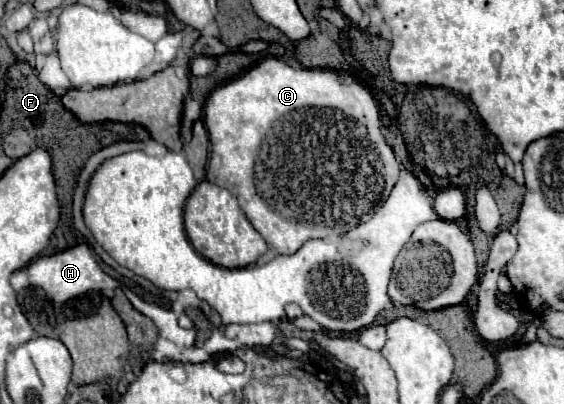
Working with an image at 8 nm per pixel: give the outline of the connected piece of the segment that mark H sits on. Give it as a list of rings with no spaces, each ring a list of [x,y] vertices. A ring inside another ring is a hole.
[[[78,244],[74,248],[58,252],[54,256],[36,258],[36,260],[32,260],[26,266],[26,274],[28,274],[32,286],[42,288],[54,302],[60,302],[60,304],[66,302],[66,300],[70,300],[70,298],[76,298],[76,296],[80,296],[80,294],[84,294],[88,290],[113,290],[121,286],[118,281],[110,278],[100,268],[100,264],[96,262],[92,250],[86,244]]]

